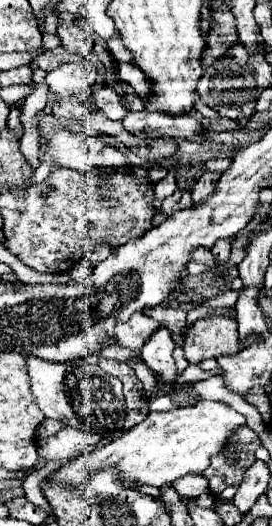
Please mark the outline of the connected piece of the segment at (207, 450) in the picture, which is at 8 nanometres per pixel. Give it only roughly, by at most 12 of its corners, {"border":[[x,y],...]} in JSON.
{"border":[[220,401],[150,413],[56,469],[74,489],[114,467],[126,489],[202,473],[246,421]]}

